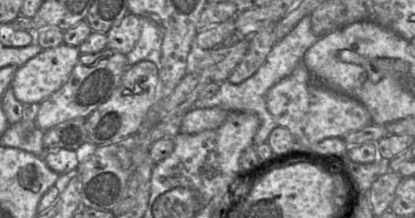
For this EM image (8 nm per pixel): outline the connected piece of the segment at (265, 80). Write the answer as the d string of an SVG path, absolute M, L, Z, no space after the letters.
M305 16L294 29L283 39L277 41L266 60L250 78L240 84L232 84L228 80L219 84L218 92L209 99L197 99L194 107L212 108L219 107L229 113L250 112L258 116L260 126L254 136L253 144L259 145L267 142L271 131L278 125L267 109L266 94L276 83L290 75L302 63L305 52L318 41L319 37L313 34L310 16Z

